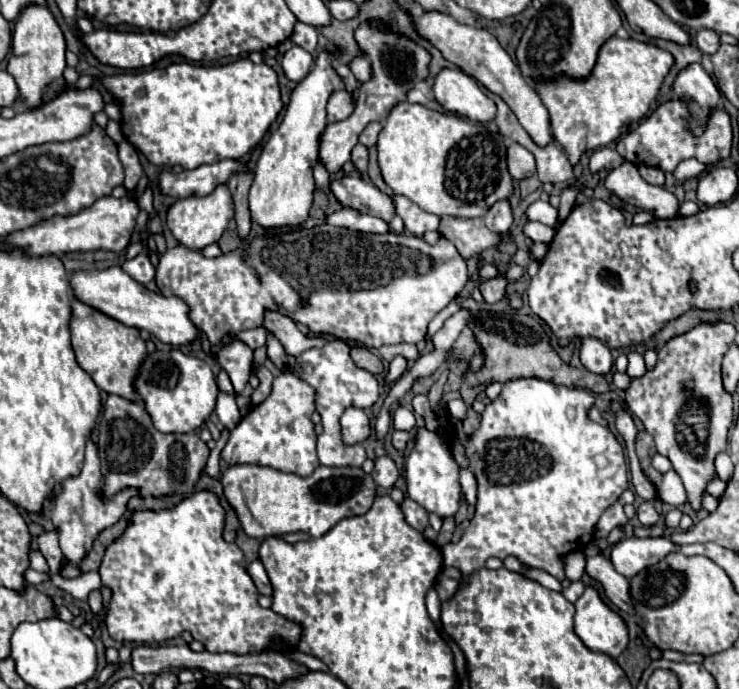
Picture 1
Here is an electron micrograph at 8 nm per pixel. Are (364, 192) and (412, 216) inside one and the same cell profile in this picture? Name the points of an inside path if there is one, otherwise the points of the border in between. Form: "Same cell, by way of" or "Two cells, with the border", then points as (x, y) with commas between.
Two cells, with the border (391, 193), (391, 197), (393, 198), (395, 204), (396, 214)

